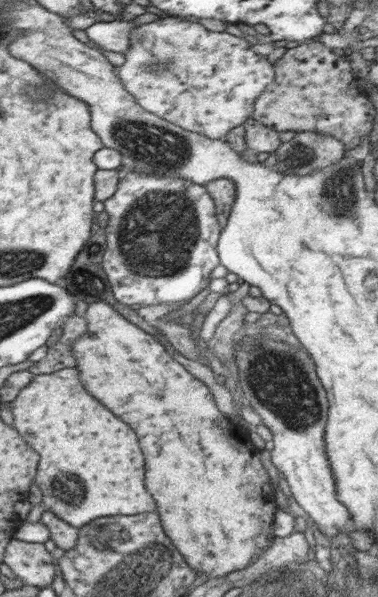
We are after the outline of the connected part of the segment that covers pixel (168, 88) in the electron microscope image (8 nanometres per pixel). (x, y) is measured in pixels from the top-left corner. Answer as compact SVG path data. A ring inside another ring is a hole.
M163 16L159 20L142 24L141 26L136 26L134 28L128 27L125 31L128 39L127 52L123 52L125 62L123 65L119 66L119 78L125 87L125 90L135 97L136 103L144 108L146 112L151 112L151 115L159 116L162 120L167 120L167 122L180 126L181 128L205 135L211 139L225 139L228 132L244 124L247 120L253 117L255 102L258 102L259 95L263 94L267 86L271 82L274 82L274 67L272 63L269 62L266 57L259 54L255 54L254 50L249 46L250 43L243 37L237 37L223 32L214 32L207 30L203 25L197 22L191 22L187 20L180 20L177 17Z

